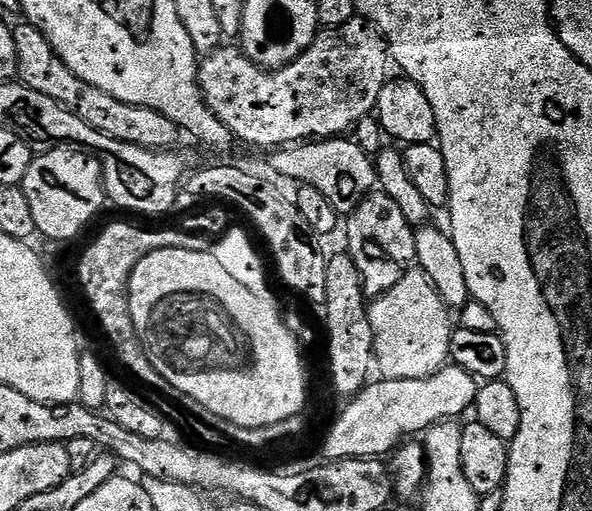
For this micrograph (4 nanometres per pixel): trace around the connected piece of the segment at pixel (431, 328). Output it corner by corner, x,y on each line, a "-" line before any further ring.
410,269
385,295
371,300
368,316
376,338
375,366
386,379
421,379
438,373
450,363
454,322
450,308
419,269

